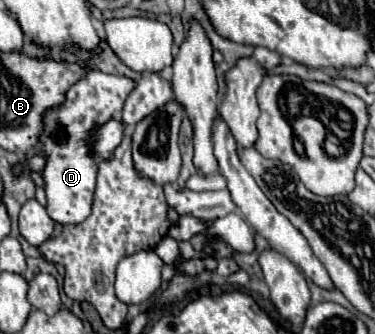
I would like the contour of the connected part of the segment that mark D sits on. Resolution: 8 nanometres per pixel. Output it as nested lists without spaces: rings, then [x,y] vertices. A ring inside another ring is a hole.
[[[87,70],[87,74],[67,90],[63,104],[47,108],[43,112],[39,156],[45,158],[43,182],[47,194],[47,212],[55,222],[79,224],[89,216],[97,178],[97,156],[93,150],[95,142],[93,134],[99,126],[121,114],[121,108],[135,86],[137,82],[133,78]]]

